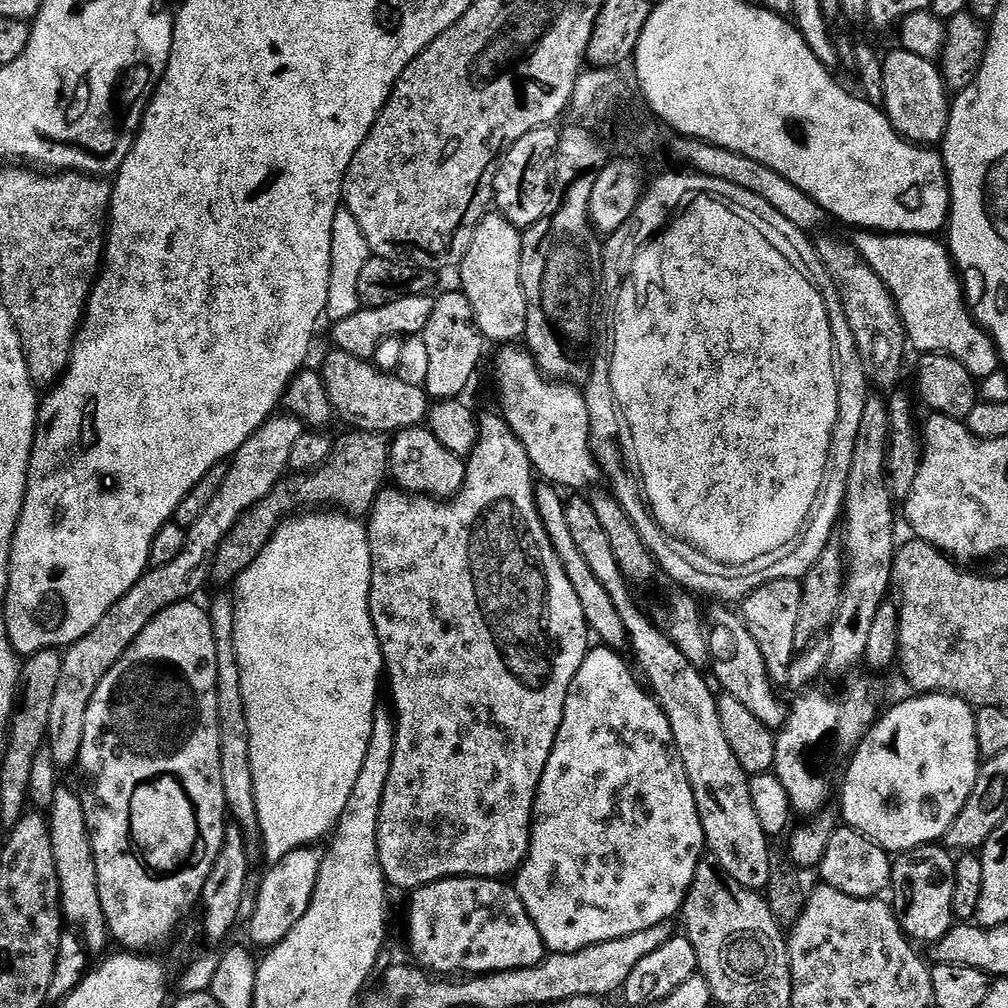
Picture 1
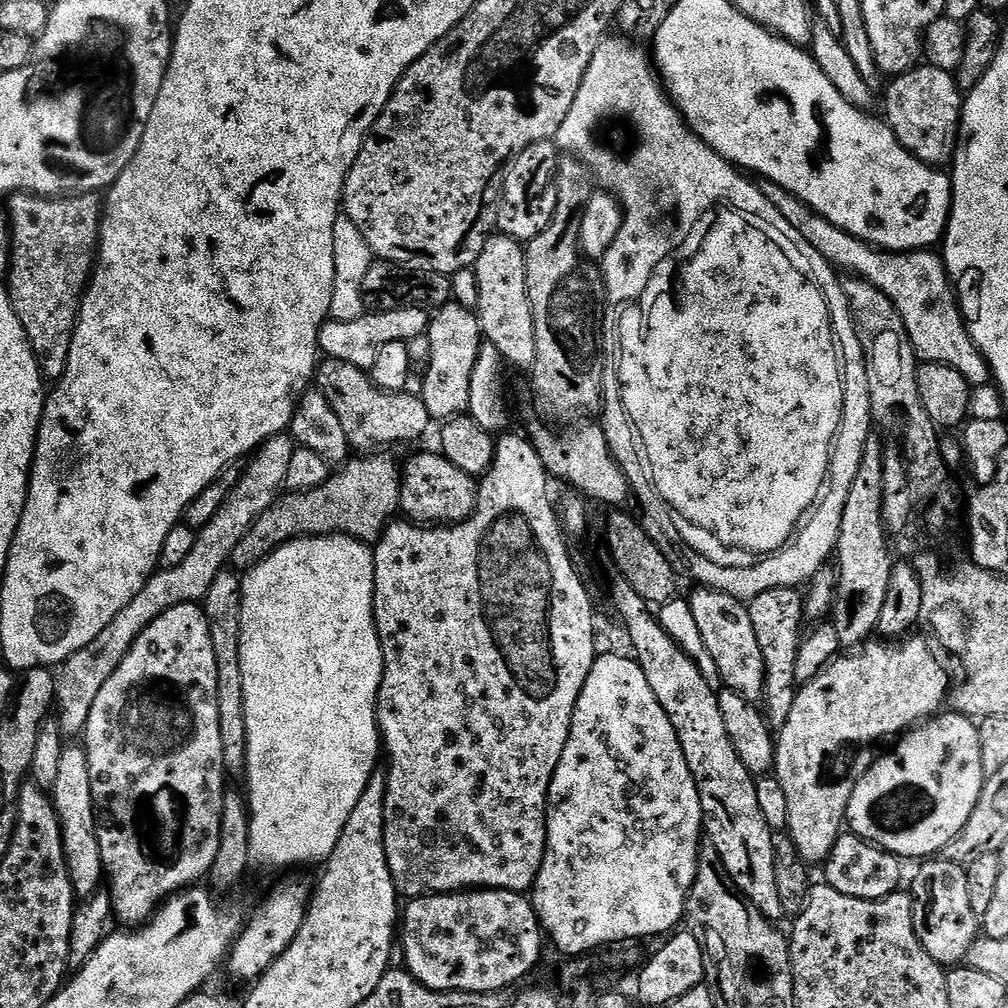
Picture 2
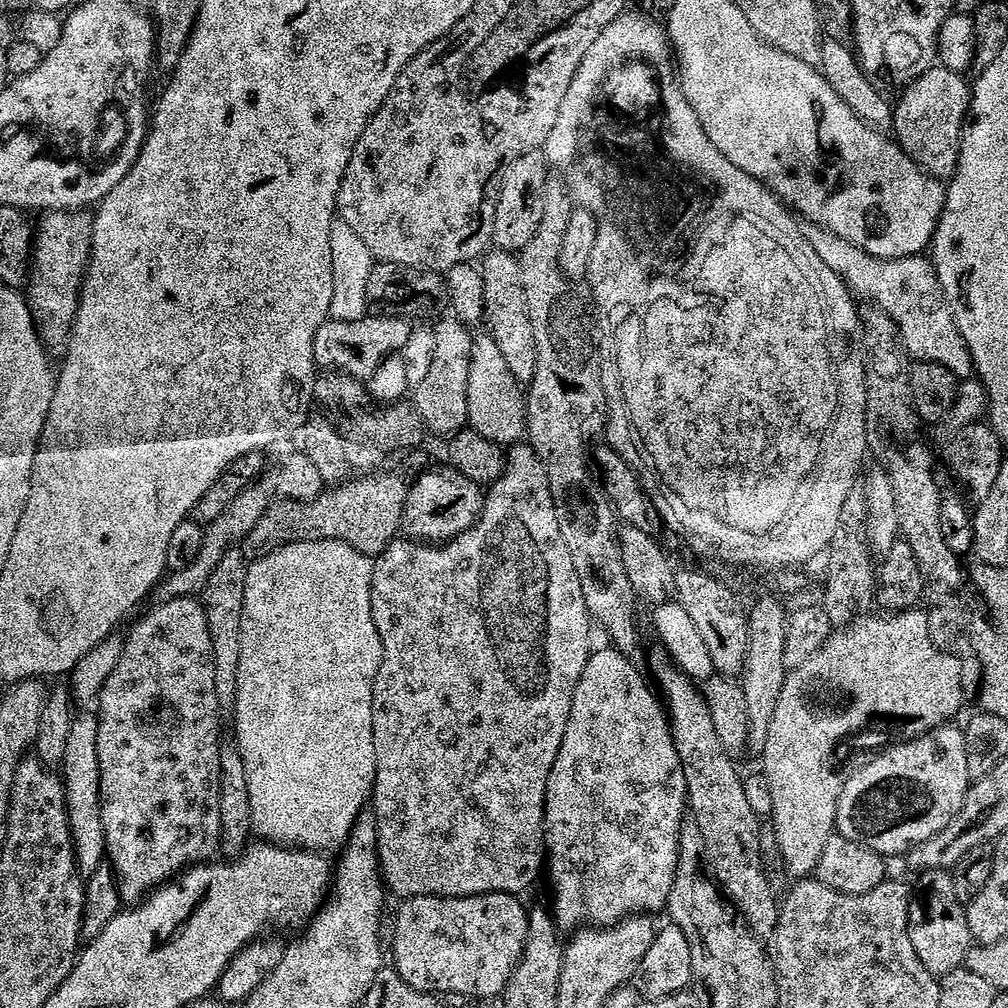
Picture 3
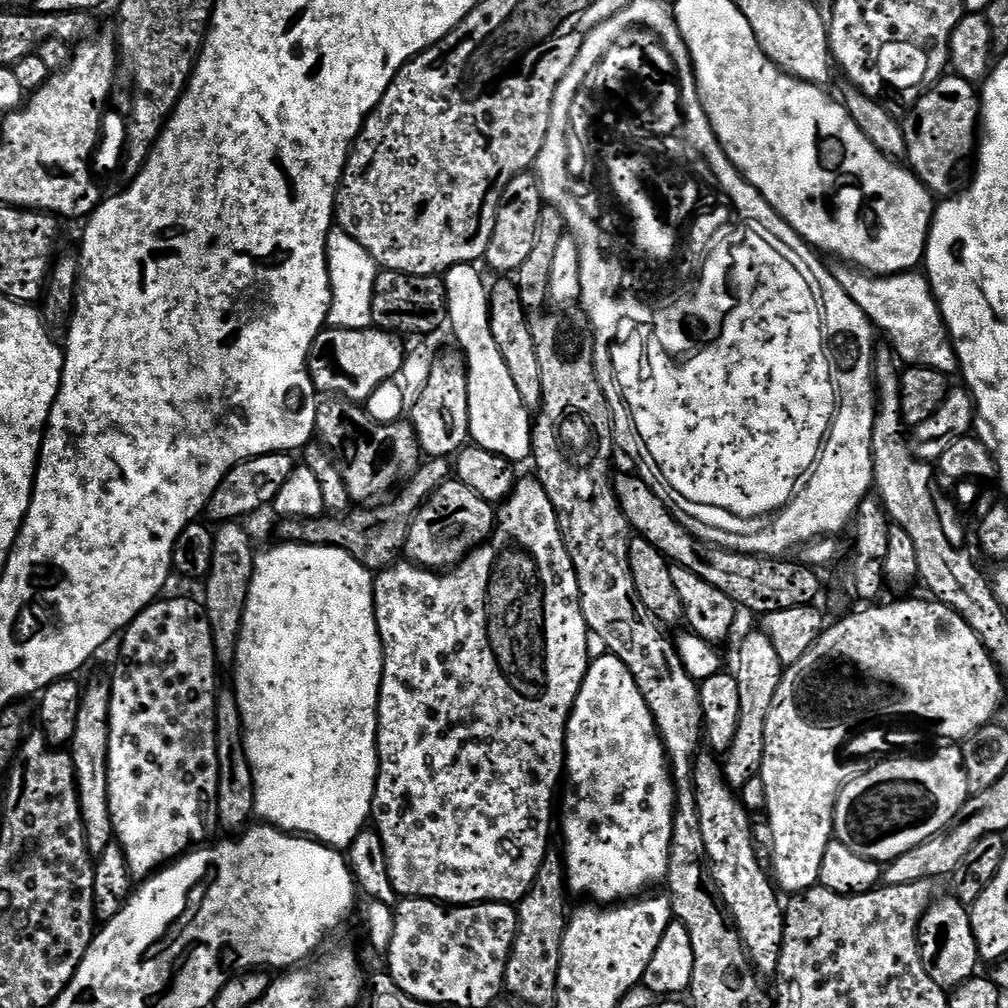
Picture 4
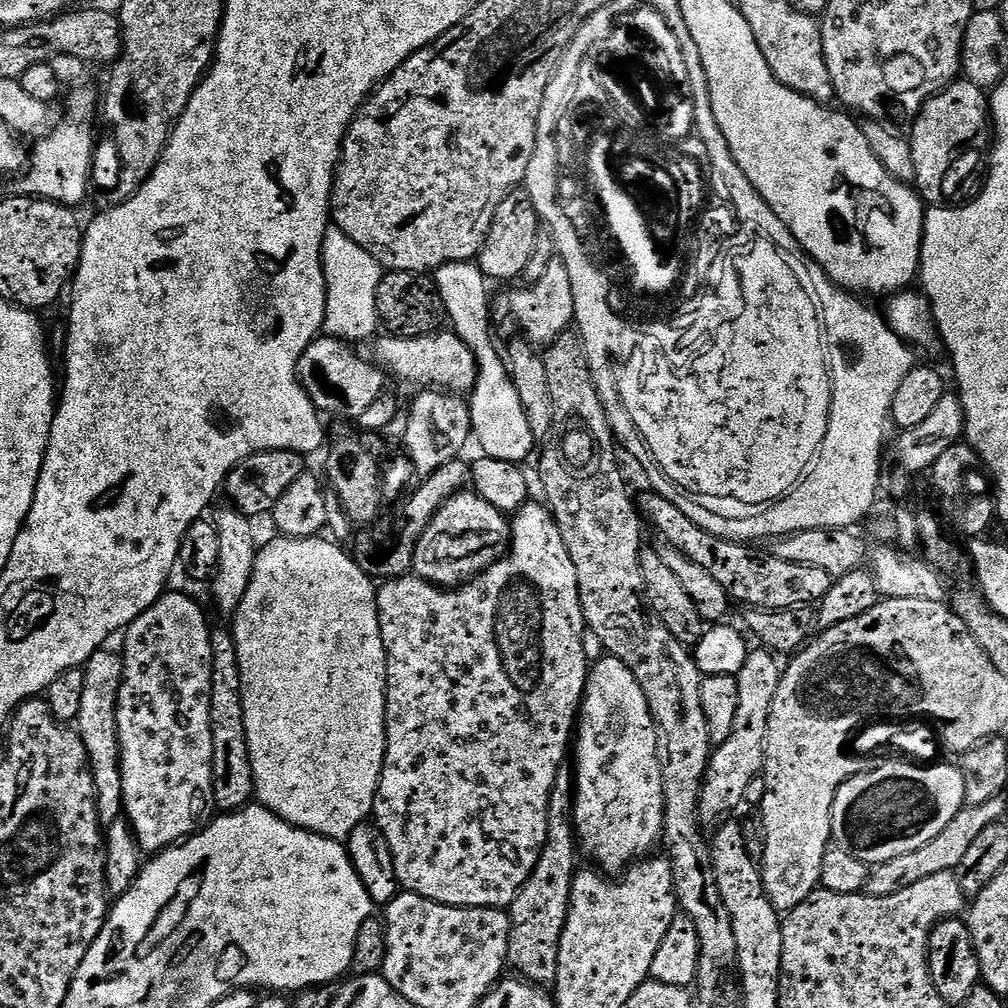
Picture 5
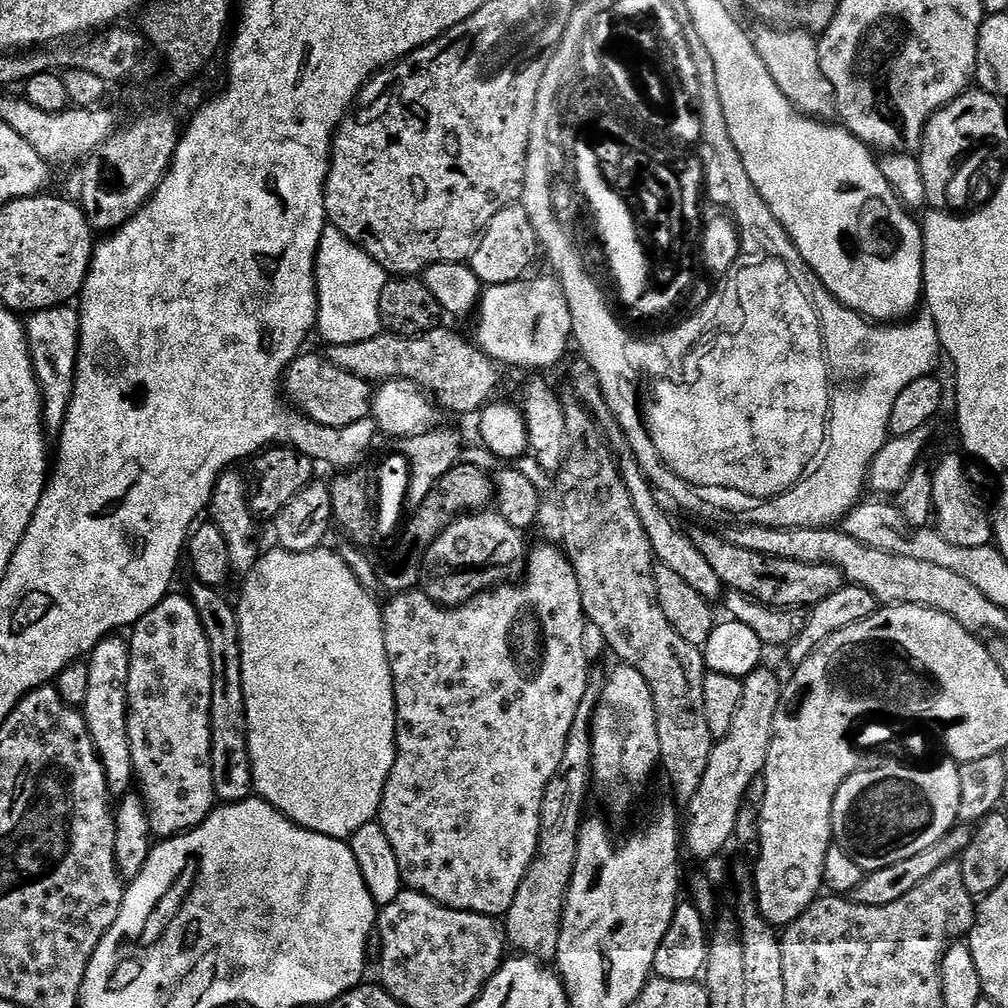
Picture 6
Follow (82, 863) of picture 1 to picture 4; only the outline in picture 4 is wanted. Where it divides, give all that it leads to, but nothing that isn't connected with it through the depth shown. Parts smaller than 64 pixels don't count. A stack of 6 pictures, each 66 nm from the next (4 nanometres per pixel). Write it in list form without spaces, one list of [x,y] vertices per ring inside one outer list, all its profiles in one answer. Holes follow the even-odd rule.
[[[107,679],[92,680],[84,688],[84,697],[78,710],[78,722],[74,722],[74,738],[70,745],[76,789],[80,795],[80,809],[84,819],[84,833],[88,839],[88,850],[93,857],[102,854],[108,844],[113,843],[114,833],[110,818],[108,797],[108,743],[110,742],[110,694],[111,683]]]

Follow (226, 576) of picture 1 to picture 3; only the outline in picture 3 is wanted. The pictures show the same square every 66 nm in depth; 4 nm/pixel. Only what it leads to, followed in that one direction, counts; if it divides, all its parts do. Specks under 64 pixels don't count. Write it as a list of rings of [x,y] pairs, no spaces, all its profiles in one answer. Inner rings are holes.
[[[364,474],[359,478],[349,479],[347,484],[342,484],[335,490],[326,490],[314,502],[280,500],[272,503],[266,514],[258,518],[258,526],[254,526],[254,530],[250,530],[250,534],[244,539],[242,551],[245,558],[249,562],[255,562],[286,546],[294,546],[302,542],[342,542],[358,550],[358,554],[363,556],[369,558],[380,556],[401,535],[409,489],[406,480],[404,484],[400,476],[380,475],[384,474]]]

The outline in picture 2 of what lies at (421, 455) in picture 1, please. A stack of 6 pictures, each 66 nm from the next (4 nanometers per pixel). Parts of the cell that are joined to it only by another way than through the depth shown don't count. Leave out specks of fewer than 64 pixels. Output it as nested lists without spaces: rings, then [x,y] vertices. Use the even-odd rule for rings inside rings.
[[[439,451],[416,452],[402,464],[399,511],[407,519],[425,526],[459,524],[476,504],[477,487],[473,477],[458,470]]]

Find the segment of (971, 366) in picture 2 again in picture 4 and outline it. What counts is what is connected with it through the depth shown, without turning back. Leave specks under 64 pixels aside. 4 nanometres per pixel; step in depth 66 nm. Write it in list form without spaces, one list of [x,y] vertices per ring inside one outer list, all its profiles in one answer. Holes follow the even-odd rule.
[[[843,262],[828,264],[828,273],[850,294],[850,298],[865,312],[877,329],[889,336],[891,347],[905,365],[933,368],[952,374],[960,367],[952,335],[940,313],[940,304],[932,292],[927,275],[919,271],[899,272],[893,276],[874,276],[853,265]]]

